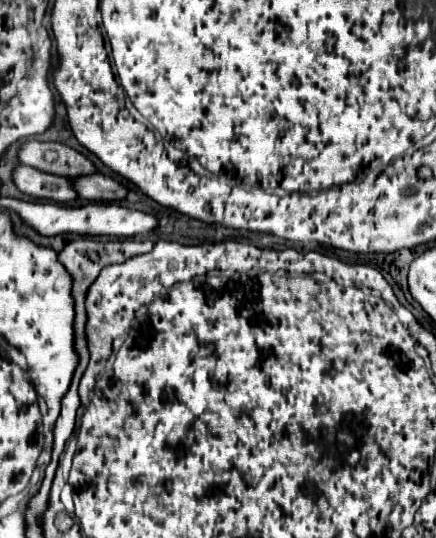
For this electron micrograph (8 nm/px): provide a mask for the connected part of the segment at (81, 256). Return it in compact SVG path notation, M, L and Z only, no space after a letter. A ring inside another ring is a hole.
M74 240L70 242L62 252L60 252L60 262L64 262L64 266L70 270L70 274L74 276L74 300L76 300L76 326L86 326L86 308L84 308L84 300L86 300L86 292L92 286L92 282L98 278L100 270L104 266L110 264L120 264L132 256L144 254L152 250L152 242L136 242L136 240ZM102 264L102 268L100 268Z

